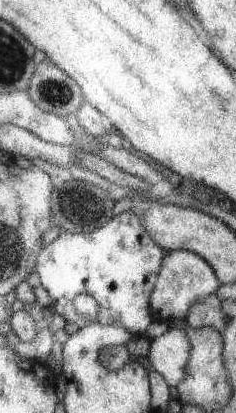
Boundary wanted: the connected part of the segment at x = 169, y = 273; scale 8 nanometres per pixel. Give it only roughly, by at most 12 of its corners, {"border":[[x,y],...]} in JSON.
{"border":[[166,252],[149,299],[153,331],[216,293],[210,264]]}

